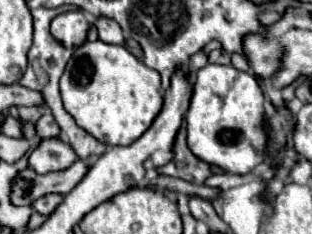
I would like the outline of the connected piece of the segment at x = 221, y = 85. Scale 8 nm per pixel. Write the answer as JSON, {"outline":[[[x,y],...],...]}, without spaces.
{"outline":[[[208,63],[206,67],[198,69],[196,81],[192,83],[192,99],[190,107],[186,111],[186,139],[190,151],[210,163],[220,167],[222,171],[236,173],[236,175],[246,175],[250,173],[256,165],[260,165],[266,157],[266,115],[264,115],[264,93],[256,81],[254,75],[244,73],[234,69],[232,65],[212,65]]]}

